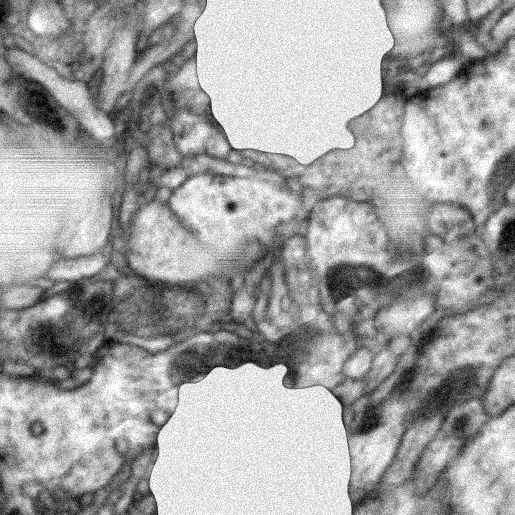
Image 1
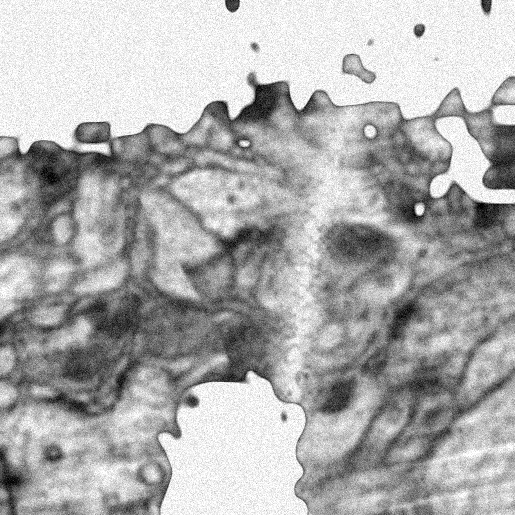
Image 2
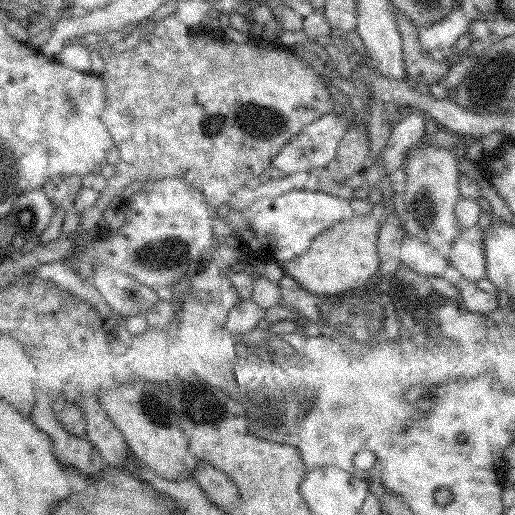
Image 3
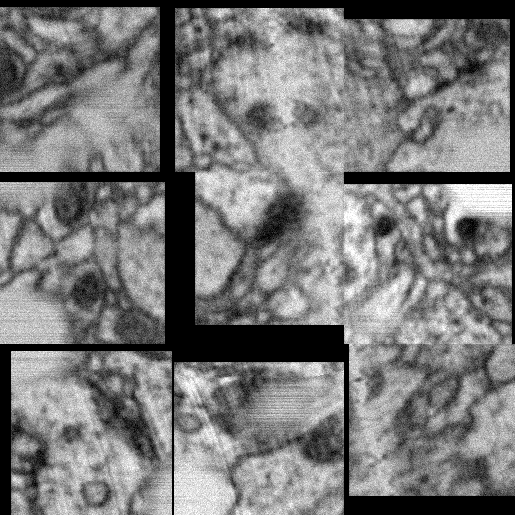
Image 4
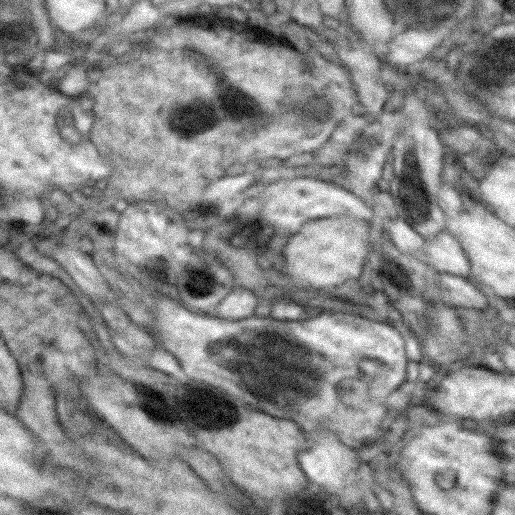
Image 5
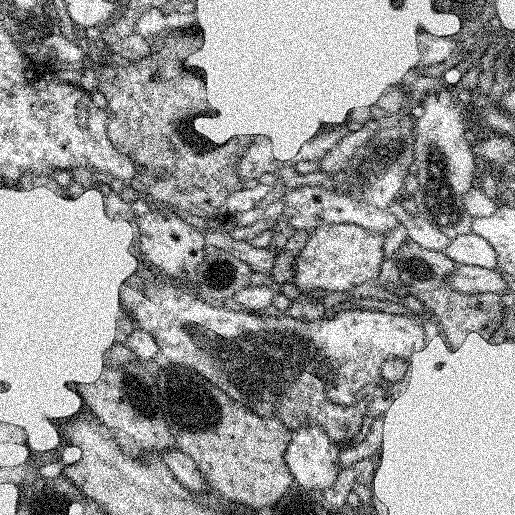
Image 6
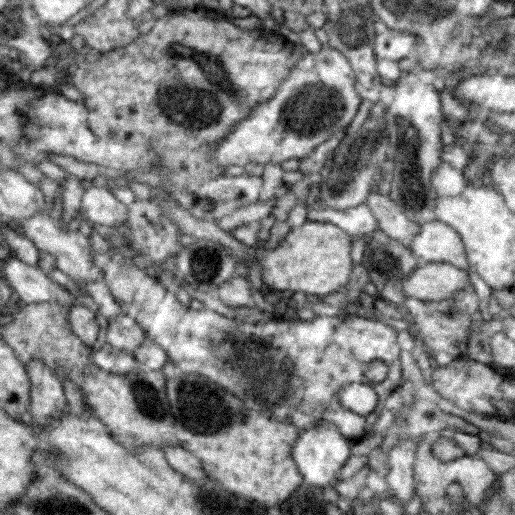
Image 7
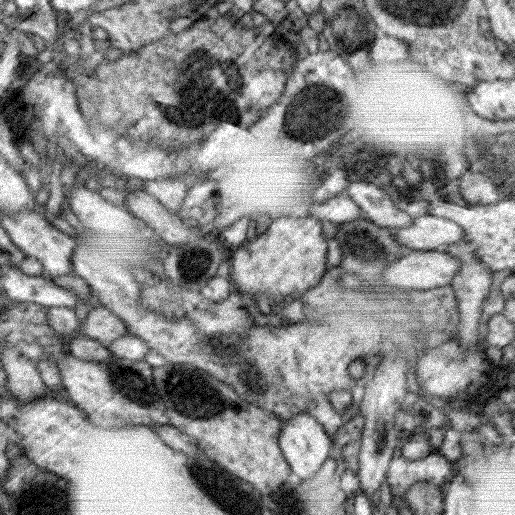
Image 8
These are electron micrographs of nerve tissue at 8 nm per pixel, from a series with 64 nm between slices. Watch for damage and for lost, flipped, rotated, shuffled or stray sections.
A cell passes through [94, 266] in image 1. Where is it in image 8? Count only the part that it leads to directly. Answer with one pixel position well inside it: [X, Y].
[377, 208]

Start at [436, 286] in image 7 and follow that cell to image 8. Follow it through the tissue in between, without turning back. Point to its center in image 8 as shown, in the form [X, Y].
[427, 270]

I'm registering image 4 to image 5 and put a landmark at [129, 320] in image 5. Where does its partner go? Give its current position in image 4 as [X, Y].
[353, 336]

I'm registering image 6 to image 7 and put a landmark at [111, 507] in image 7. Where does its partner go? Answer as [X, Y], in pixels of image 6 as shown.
[101, 501]

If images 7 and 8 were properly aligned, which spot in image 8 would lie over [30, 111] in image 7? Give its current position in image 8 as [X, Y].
[18, 90]

